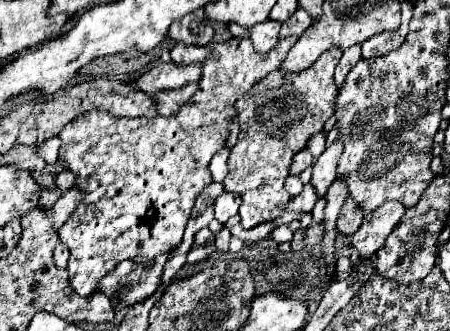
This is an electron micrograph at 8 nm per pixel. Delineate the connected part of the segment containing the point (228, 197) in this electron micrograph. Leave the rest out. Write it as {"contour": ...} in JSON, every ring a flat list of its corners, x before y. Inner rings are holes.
{"contour":[[222,194,220,198,216,198,214,202,214,210,216,210,216,220,226,224,230,216,236,216,238,214,238,206,240,206,240,196,236,194]]}

